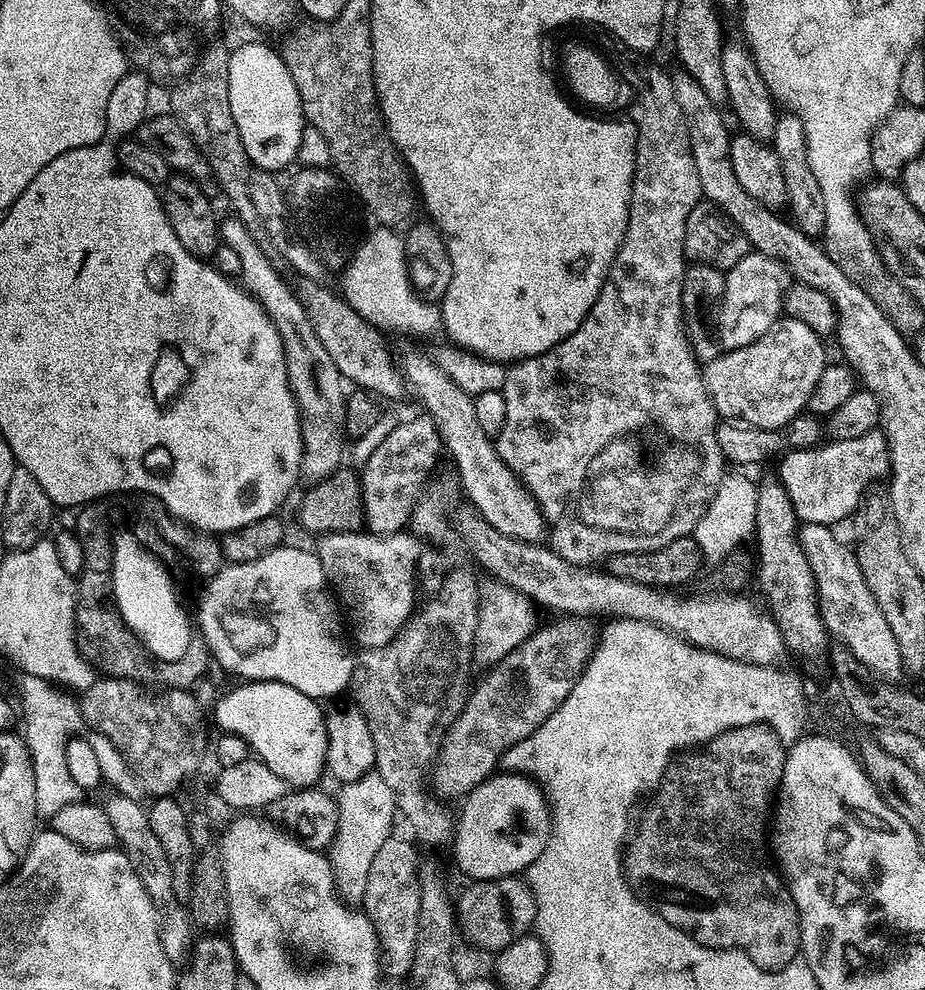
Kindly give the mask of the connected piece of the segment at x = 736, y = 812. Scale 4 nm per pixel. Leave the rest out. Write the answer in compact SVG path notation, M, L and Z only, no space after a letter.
M764 722L741 724L721 732L719 736L713 736L707 744L703 745L701 752L704 753L693 758L692 765L661 794L660 801L649 810L648 832L652 835L652 844L638 849L637 852L630 853L629 856L627 853L626 856L628 885L631 886L639 900L643 900L659 916L666 918L666 922L670 922L686 935L693 936L699 944L705 944L708 948L738 948L741 952L746 953L759 968L765 968L768 972L785 968L790 961L797 959L802 952L800 946L800 916L796 912L796 903L788 890L787 883L782 879L781 873L770 863L770 852L766 847L766 825L769 823L770 809L773 807L774 797L777 795L780 779L784 773L786 744L783 744L783 742L785 743L781 733Z

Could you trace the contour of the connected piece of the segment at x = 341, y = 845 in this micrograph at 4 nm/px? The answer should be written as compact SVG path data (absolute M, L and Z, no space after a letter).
M375 770L366 773L362 778L358 778L354 782L343 785L339 789L340 796L335 797L336 810L338 812L338 826L336 827L336 835L330 844L330 863L334 873L334 879L337 885L348 888L359 889L366 874L370 868L370 862L374 862L374 854L378 854L378 846L382 846L382 842L388 839L390 829L387 824L392 820L392 806L394 807L394 796L388 787L388 783L384 781Z

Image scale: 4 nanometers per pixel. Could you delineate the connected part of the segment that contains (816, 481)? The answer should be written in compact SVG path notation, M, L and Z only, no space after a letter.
M873 430L863 434L853 434L847 440L833 439L831 443L824 442L814 448L795 450L796 452L790 453L780 464L778 483L785 488L798 520L804 524L835 526L834 524L839 520L847 521L869 491L868 483L878 479L879 476L889 475L890 445L883 431Z

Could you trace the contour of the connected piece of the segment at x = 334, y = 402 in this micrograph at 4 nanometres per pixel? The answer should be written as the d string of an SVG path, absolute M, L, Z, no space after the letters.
M232 220L219 221L218 236L223 247L225 244L240 259L239 279L243 287L264 308L264 313L278 330L284 347L288 385L292 387L296 409L300 411L300 437L304 447L300 459L300 476L309 476L309 481L319 482L341 467L340 434L342 436L346 399L346 389L340 385L341 372L327 353L327 347L322 346L318 334L312 329L297 293L280 277L263 250Z

